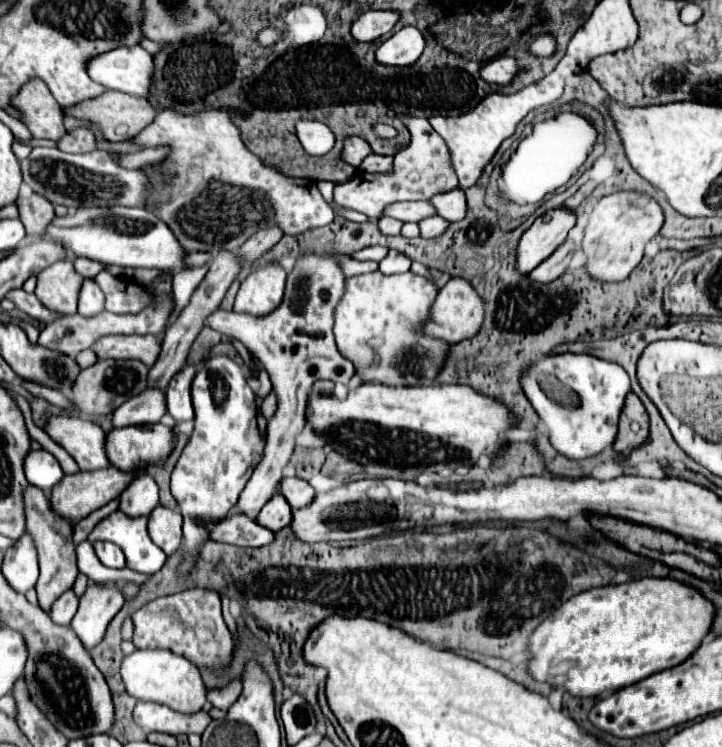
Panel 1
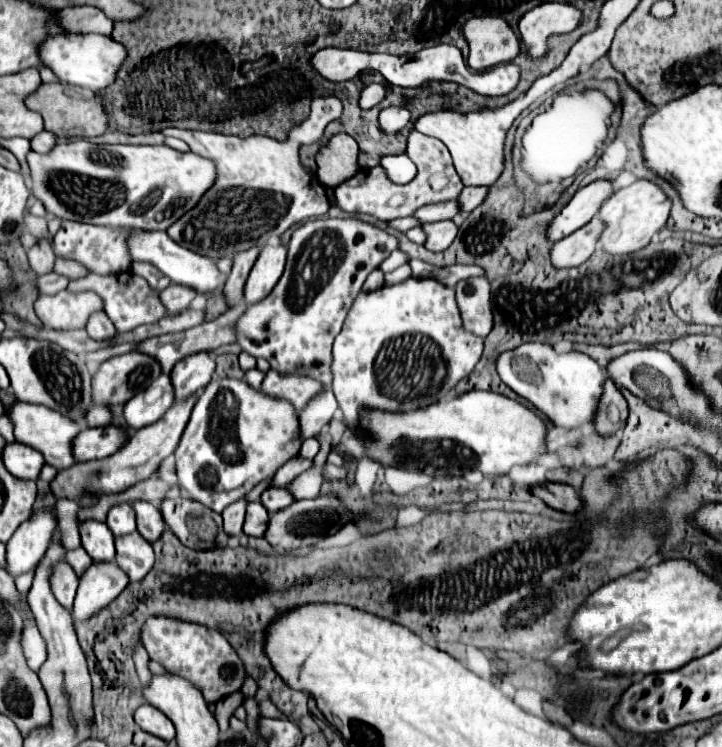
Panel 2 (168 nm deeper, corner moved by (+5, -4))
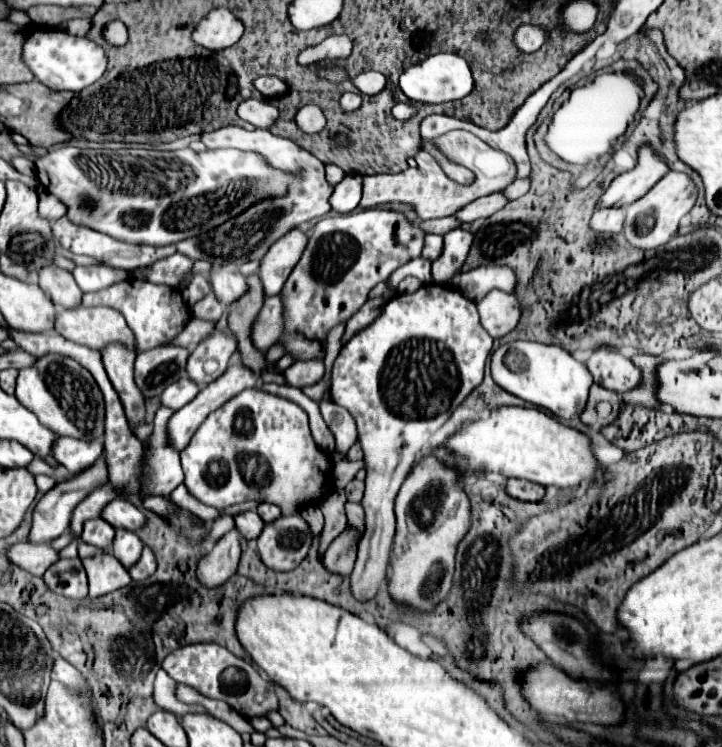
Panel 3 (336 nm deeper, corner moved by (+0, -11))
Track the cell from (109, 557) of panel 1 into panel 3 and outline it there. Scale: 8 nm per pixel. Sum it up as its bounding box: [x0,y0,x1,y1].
[82,519,114,551]

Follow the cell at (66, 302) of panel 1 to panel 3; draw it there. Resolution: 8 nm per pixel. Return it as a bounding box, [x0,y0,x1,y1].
[56,307,136,351]

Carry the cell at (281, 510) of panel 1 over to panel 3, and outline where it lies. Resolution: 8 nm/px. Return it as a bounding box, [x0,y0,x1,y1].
[234,511,264,541]

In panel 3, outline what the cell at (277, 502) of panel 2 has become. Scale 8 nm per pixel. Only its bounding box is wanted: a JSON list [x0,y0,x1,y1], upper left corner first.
[258,503,282,523]

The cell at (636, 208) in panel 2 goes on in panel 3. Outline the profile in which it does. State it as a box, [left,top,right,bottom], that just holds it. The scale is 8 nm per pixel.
[624,171,698,249]

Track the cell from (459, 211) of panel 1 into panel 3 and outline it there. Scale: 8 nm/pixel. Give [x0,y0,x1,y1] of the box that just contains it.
[504,177,530,199]

